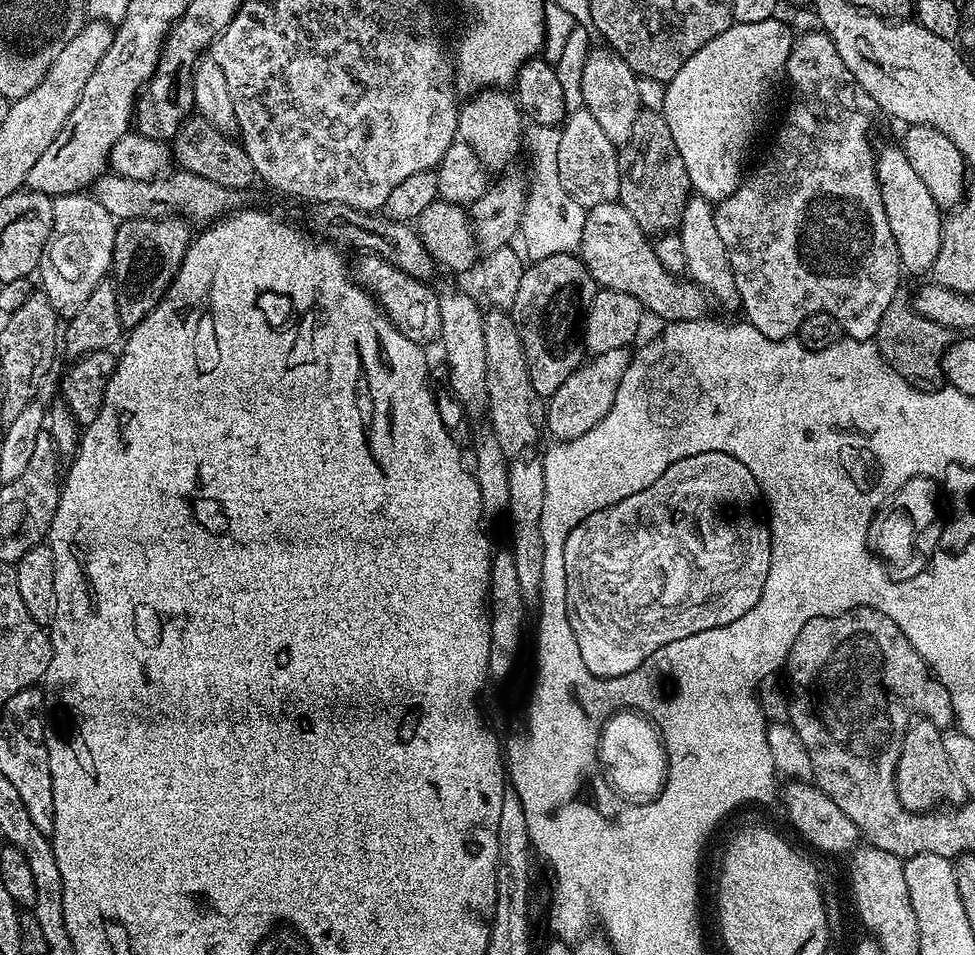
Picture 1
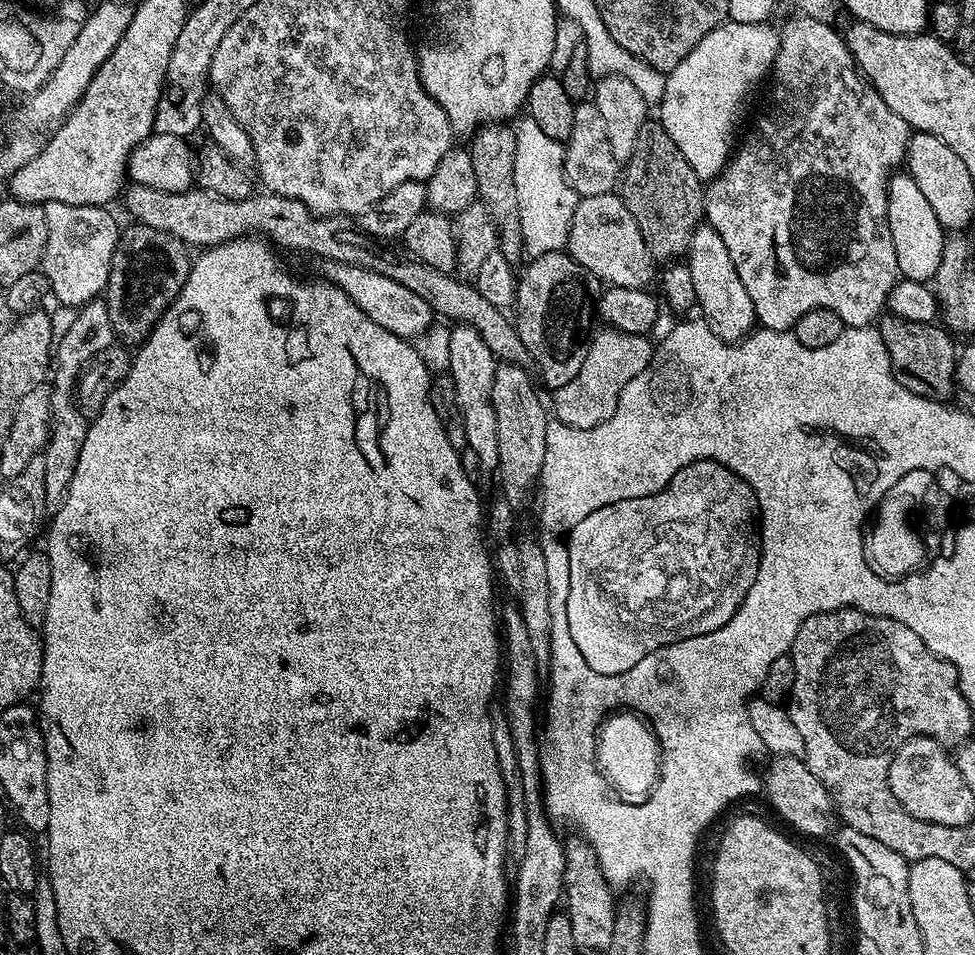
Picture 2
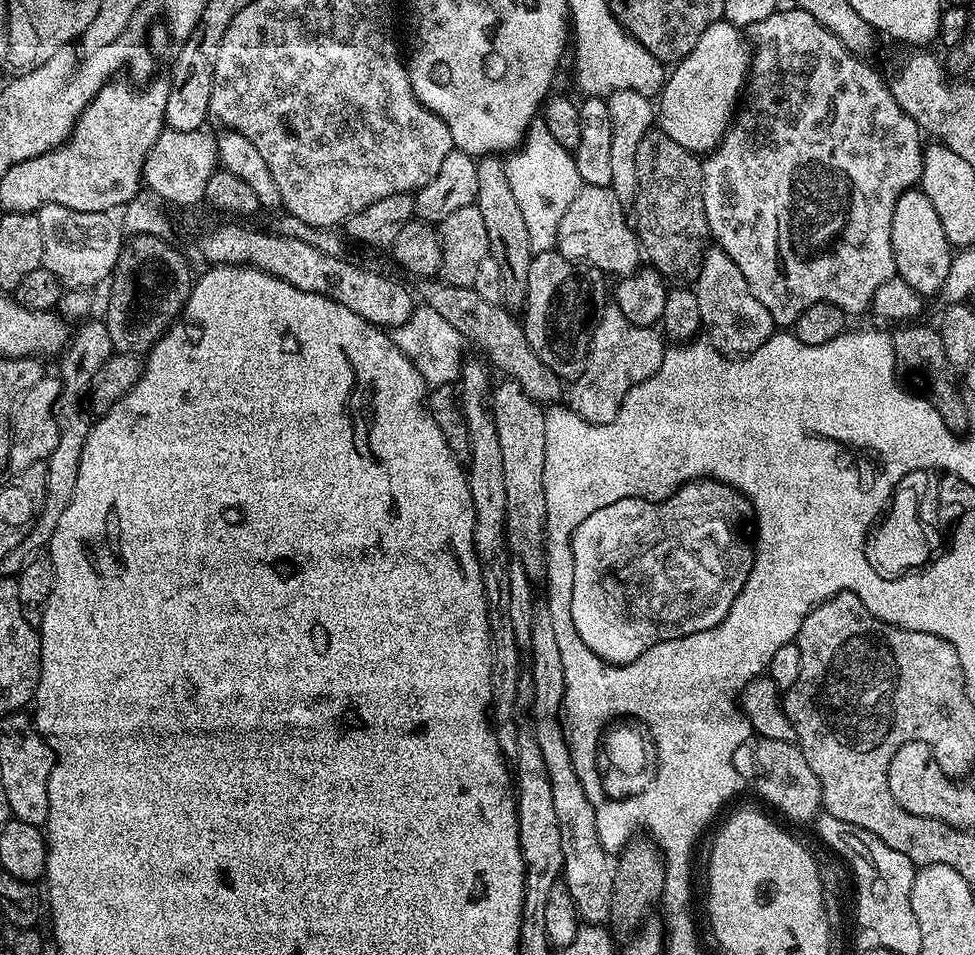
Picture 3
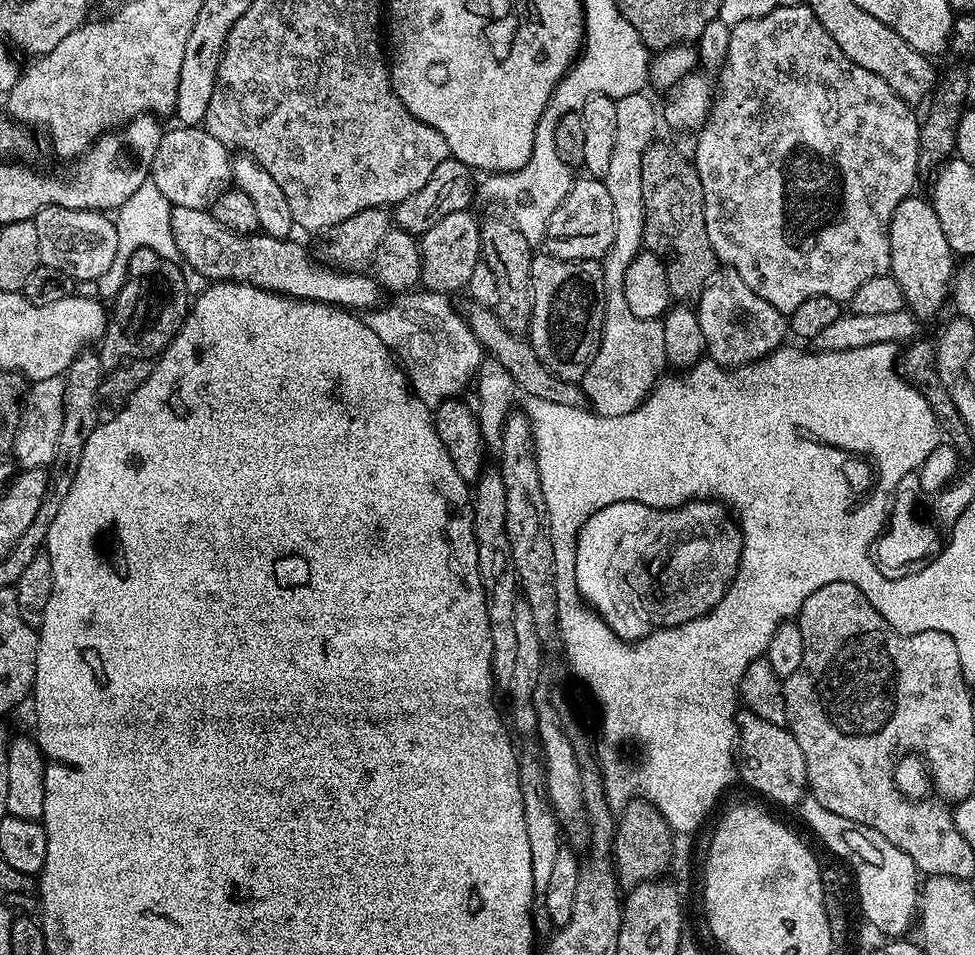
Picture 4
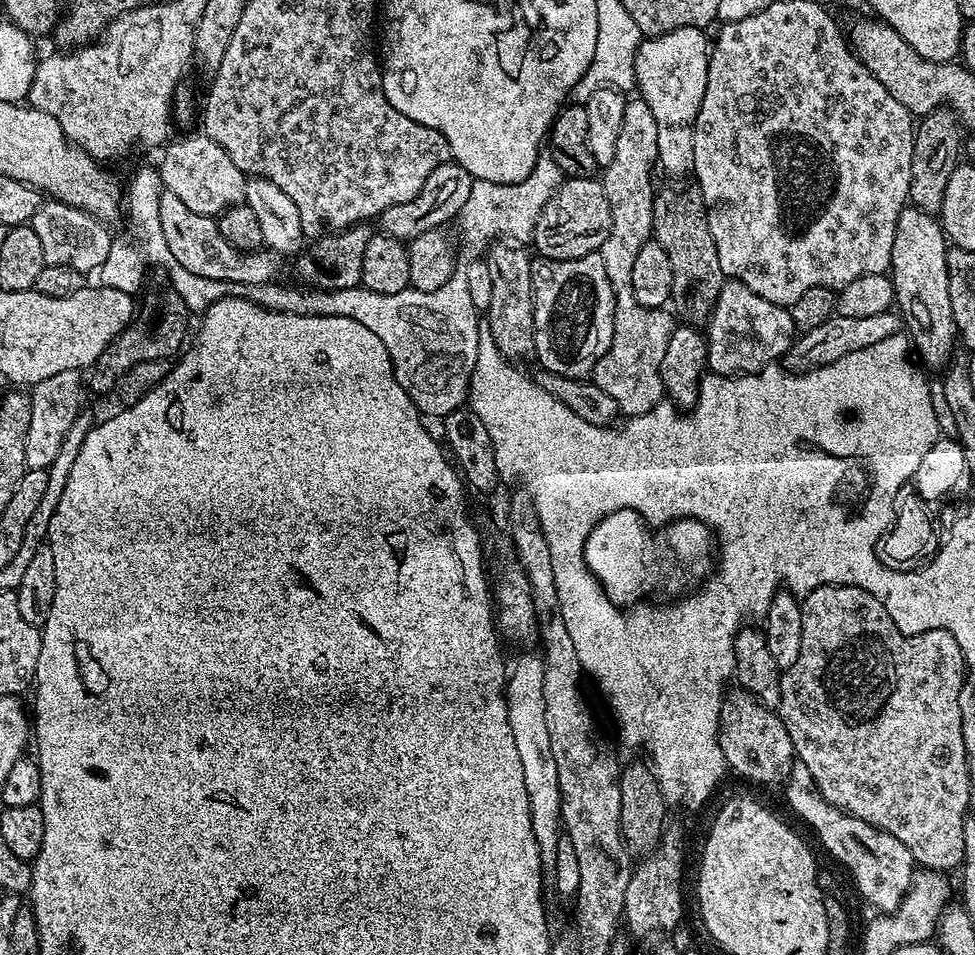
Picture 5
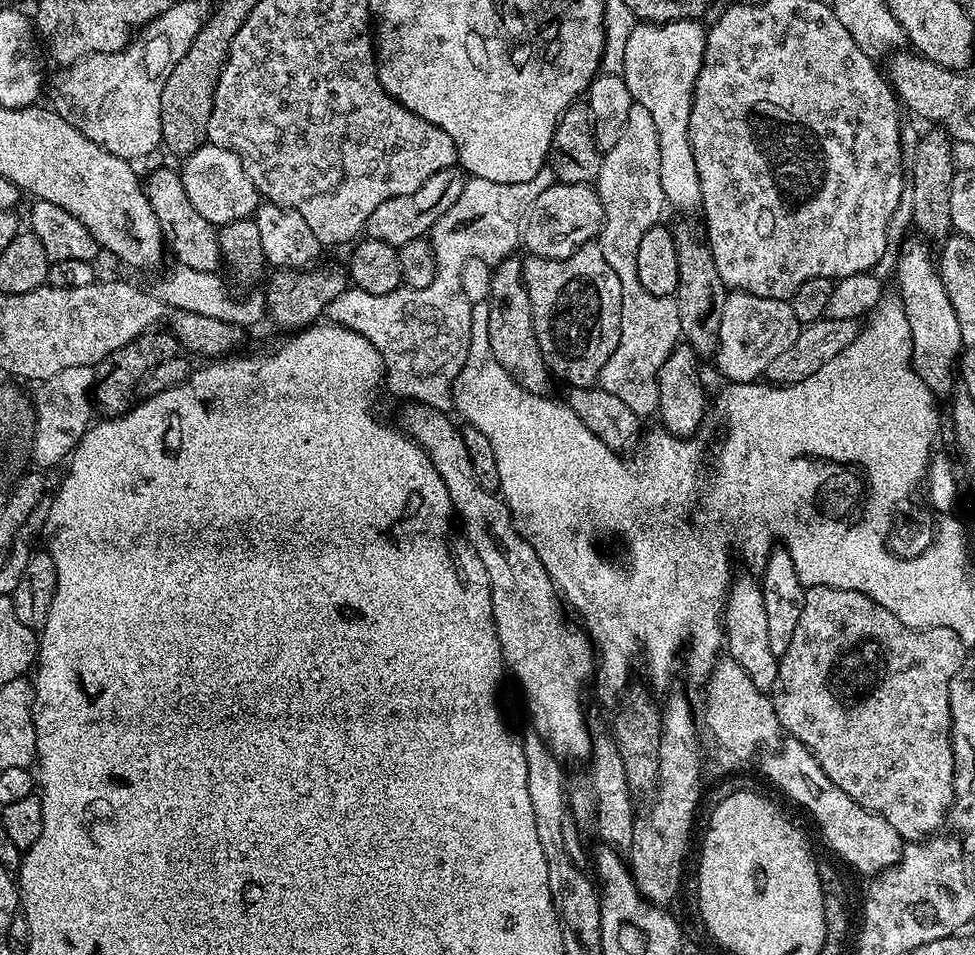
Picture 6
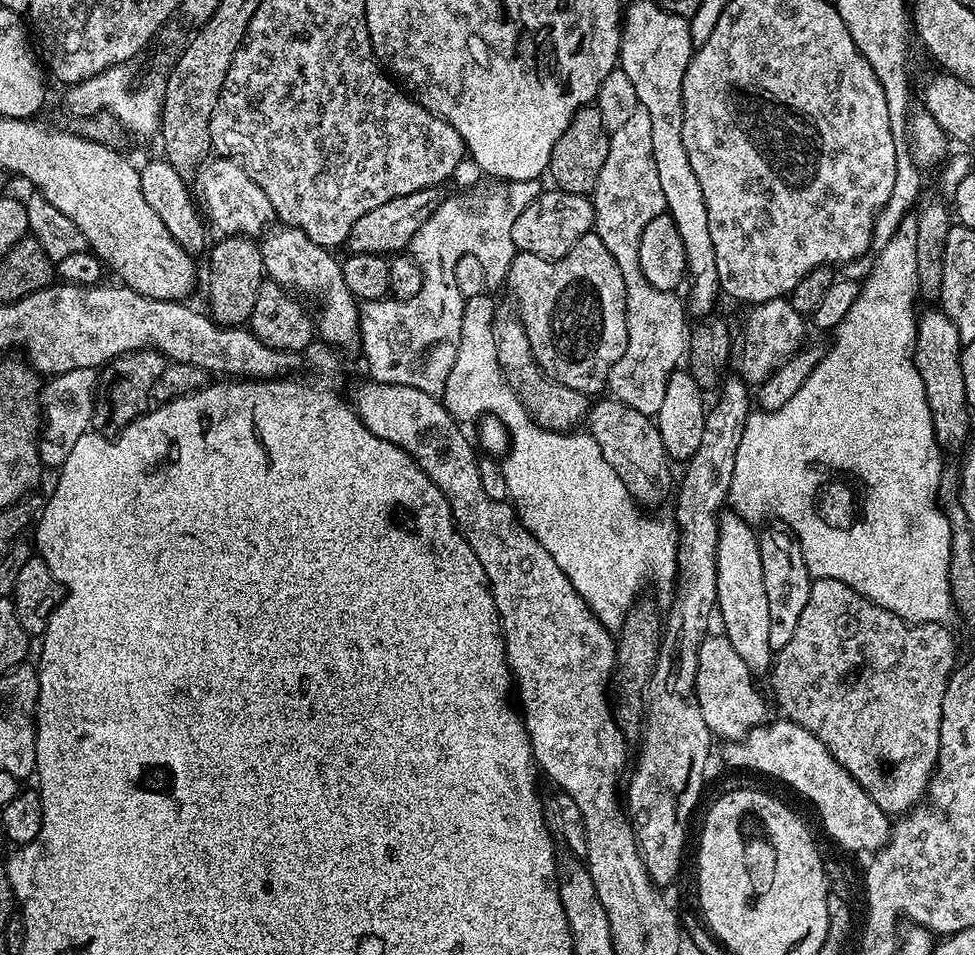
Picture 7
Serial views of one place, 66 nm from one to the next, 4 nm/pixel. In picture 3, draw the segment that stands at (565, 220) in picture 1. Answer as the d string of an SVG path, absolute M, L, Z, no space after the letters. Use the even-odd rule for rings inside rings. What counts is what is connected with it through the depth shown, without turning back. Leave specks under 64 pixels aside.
M537 118L529 124L520 147L507 157L504 169L510 190L514 190L518 210L522 210L522 218L526 221L526 234L530 234L533 253L553 251L558 222L562 222L566 209L582 187L575 155L554 142L554 134L550 134L544 119Z

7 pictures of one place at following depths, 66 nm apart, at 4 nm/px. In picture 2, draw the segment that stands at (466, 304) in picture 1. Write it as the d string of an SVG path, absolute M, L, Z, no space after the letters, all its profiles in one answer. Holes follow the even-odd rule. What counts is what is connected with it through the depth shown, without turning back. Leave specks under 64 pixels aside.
M456 324L449 331L450 360L446 369L452 375L452 392L456 395L456 408L460 411L460 424L464 427L464 440L470 451L476 455L484 472L495 473L499 466L497 421L491 402L491 386L494 384L498 365L496 355L482 342L482 334L470 324Z

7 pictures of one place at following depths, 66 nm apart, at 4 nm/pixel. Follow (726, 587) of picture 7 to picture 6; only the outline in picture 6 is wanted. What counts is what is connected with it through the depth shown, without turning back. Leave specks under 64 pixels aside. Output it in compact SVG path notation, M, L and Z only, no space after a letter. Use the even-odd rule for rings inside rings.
M740 576L737 580L735 577L731 581L728 599L724 603L724 611L722 613L722 627L724 629L727 655L738 662L738 666L742 666L742 670L746 670L746 675L749 676L750 682L754 682L754 686L770 690L778 678L780 662L774 654L774 650L770 650L766 623L766 602L764 601L764 590L759 579L751 580L748 576Z

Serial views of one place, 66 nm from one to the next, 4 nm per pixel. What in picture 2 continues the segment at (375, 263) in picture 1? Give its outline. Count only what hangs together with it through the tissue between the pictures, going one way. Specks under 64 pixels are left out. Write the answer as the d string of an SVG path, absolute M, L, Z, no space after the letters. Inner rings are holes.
M328 262L323 265L323 275L328 283L338 286L370 318L370 322L378 322L382 330L390 330L390 334L398 334L404 340L415 341L421 334L427 332L434 324L434 313L430 305L422 302L418 294L406 290L394 278L386 278L386 274L376 274L374 270L366 270L362 266L343 264L342 262Z

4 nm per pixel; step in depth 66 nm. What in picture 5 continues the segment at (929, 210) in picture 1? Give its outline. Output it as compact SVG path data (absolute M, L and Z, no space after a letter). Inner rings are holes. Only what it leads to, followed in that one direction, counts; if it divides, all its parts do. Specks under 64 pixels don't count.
M906 206L898 214L898 222L894 230L894 250L890 254L892 263L890 275L894 294L895 307L902 317L903 327L908 328L908 336L920 355L920 360L928 368L943 369L953 359L952 347L957 347L958 333L954 322L954 310L950 310L950 274L948 273L949 241L940 227L939 219L930 213L913 206Z

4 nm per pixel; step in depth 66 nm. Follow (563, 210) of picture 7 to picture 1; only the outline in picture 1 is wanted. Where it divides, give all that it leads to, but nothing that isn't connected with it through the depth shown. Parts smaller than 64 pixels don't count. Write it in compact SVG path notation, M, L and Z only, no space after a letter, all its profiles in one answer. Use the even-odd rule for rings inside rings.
M615 200L602 202L598 206L587 209L584 213L586 226L582 226L582 242L578 249L580 261L590 270L590 274L596 279L600 288L609 288L610 290L622 290L622 294L630 294L638 298L638 302L649 313L661 316L664 322L673 320L703 320L709 315L708 304L709 296L700 289L690 278L685 278L680 274L673 274L658 262L658 254L650 236L638 226L630 211L626 206Z

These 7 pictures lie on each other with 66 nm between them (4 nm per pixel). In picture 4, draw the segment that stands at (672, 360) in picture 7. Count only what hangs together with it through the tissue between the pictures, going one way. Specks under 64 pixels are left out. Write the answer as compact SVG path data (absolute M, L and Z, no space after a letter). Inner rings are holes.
M647 91L638 94L626 94L626 98L616 101L614 119L618 121L614 129L614 154L610 157L610 170L606 170L603 176L606 190L610 190L610 202L614 202L614 242L610 250L602 257L604 270L604 332L600 335L600 348L594 354L590 366L586 370L582 381L582 396L589 400L591 411L597 416L621 416L630 414L641 402L652 393L656 381L661 379L666 368L666 341L662 330L663 323L660 320L650 318L638 318L634 310L626 303L626 270L630 262L644 248L644 223L646 214L643 213L642 198L642 158L646 150L651 147L656 136L656 120L658 124L658 108L652 105Z

